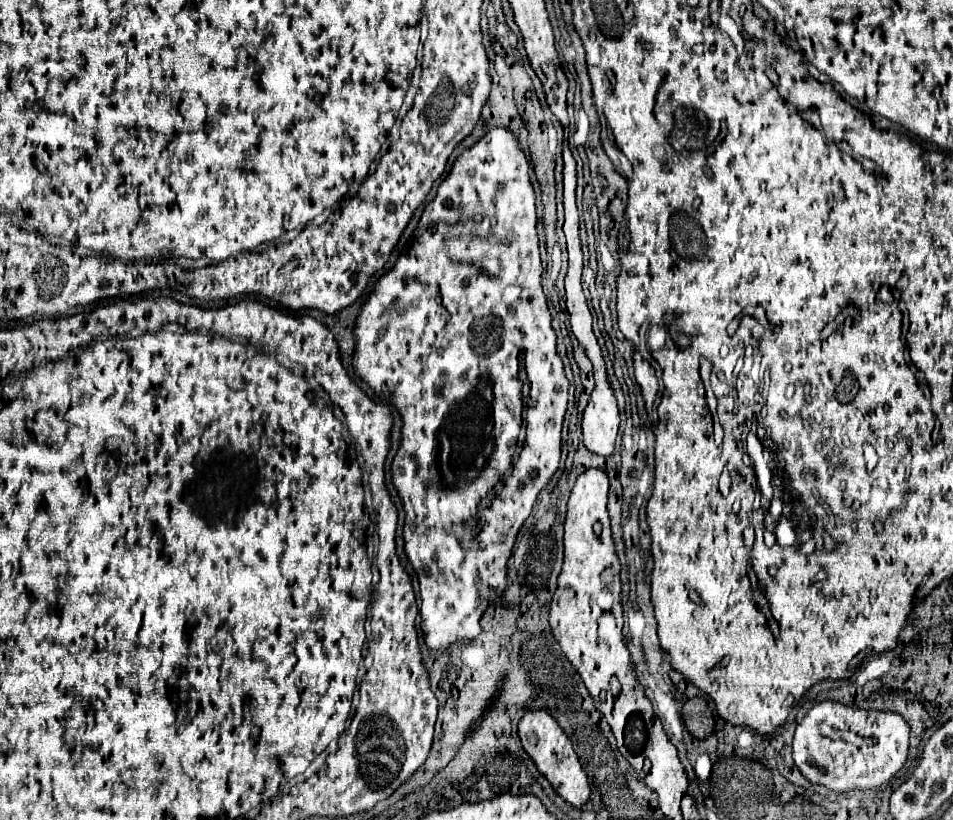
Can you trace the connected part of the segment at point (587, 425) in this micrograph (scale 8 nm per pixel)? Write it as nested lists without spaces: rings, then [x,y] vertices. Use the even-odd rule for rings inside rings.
[[[588,355],[594,365],[596,389],[592,391],[592,399],[582,415],[582,437],[588,451],[598,453],[602,457],[610,457],[614,451],[614,441],[618,435],[620,415],[614,391],[606,379],[604,359],[602,355]]]

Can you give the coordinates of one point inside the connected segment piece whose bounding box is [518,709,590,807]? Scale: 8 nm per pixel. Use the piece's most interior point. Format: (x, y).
(552, 753)

